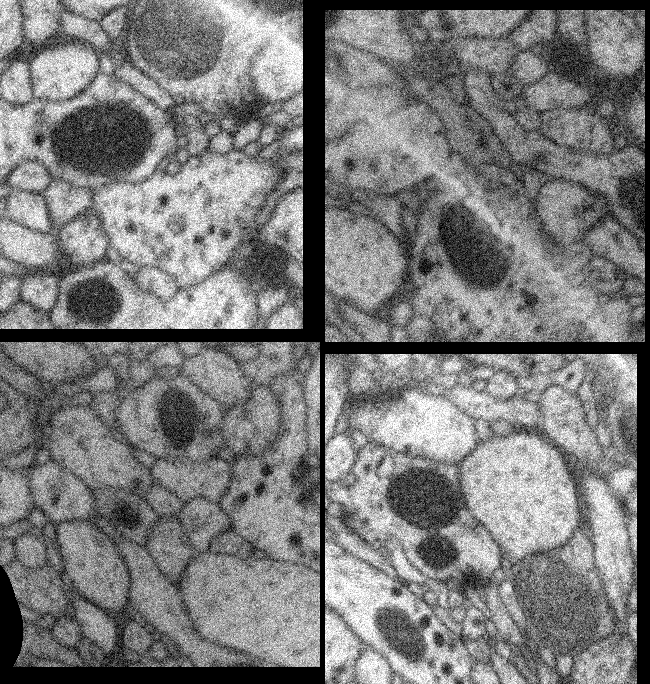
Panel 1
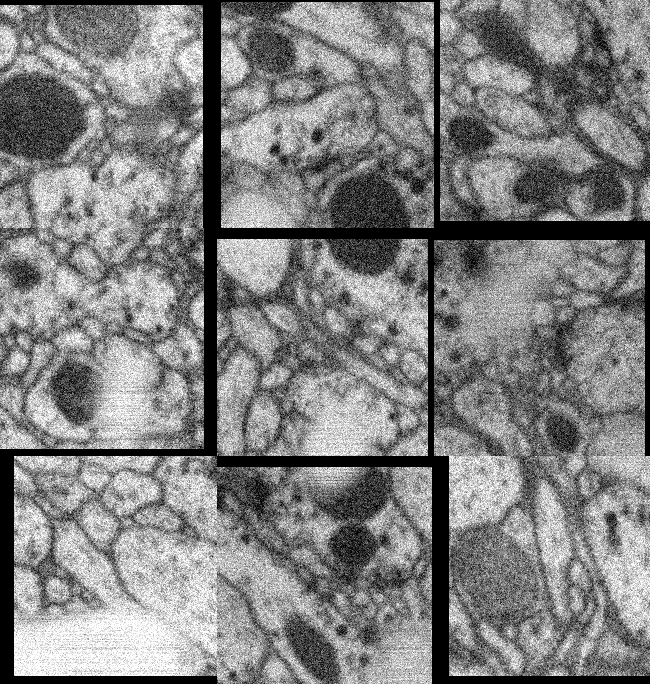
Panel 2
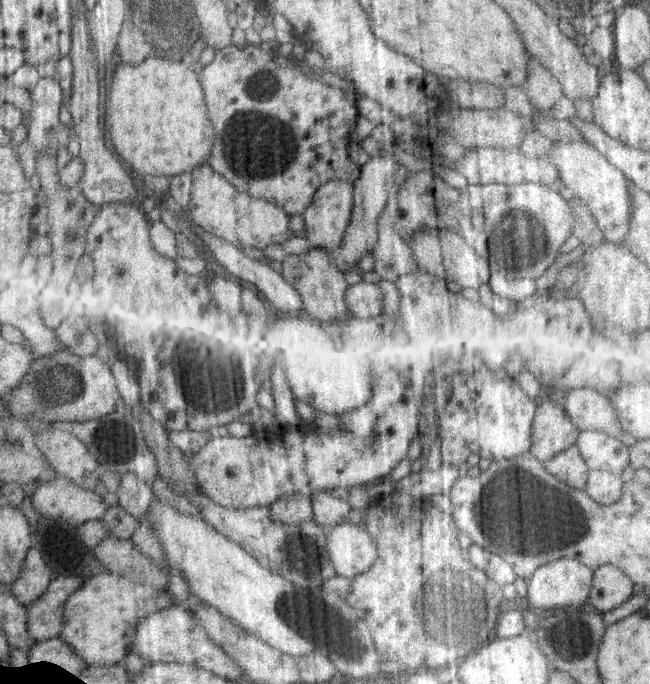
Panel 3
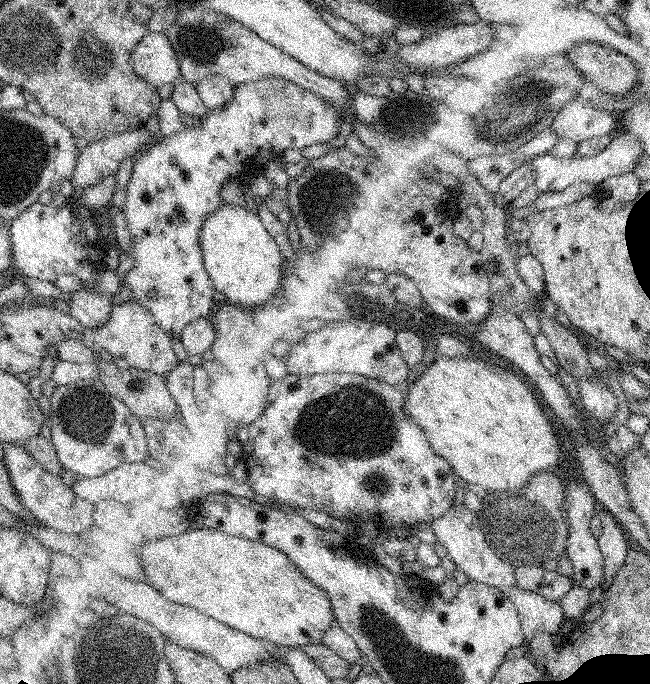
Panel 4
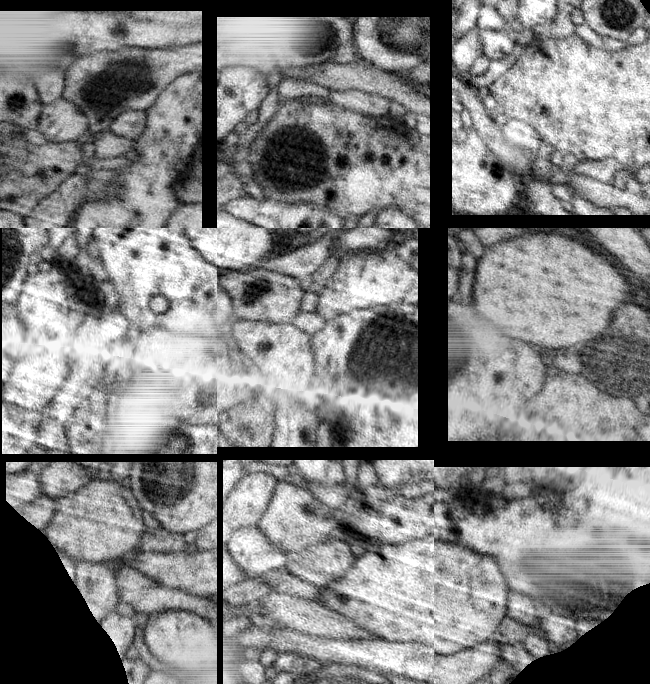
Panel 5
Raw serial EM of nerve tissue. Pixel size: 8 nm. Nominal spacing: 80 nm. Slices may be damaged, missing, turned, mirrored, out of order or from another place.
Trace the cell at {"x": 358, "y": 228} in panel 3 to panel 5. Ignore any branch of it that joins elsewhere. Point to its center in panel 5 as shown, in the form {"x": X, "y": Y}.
{"x": 296, "y": 437}

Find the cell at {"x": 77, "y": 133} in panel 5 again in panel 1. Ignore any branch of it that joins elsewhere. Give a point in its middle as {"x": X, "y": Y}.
{"x": 280, "y": 73}

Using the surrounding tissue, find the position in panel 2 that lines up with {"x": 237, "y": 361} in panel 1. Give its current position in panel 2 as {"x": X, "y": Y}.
{"x": 139, "y": 345}

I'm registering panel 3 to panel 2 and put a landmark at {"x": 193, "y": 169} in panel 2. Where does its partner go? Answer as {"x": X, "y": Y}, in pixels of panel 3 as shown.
{"x": 385, "y": 445}

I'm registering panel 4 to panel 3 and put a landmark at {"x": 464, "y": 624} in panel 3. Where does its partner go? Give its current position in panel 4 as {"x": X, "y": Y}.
{"x": 10, "y": 32}

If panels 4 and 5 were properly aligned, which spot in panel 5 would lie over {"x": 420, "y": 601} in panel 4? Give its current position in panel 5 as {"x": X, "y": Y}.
{"x": 552, "y": 508}

